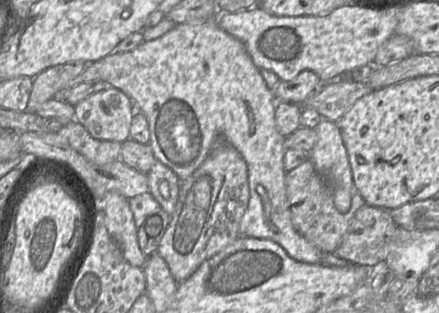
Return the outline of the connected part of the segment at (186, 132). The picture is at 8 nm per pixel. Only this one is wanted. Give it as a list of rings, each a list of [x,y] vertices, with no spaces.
[[[215,18],[175,25],[163,36],[143,41],[129,52],[112,54],[88,64],[76,77],[71,77],[63,65],[49,67],[32,79],[32,89],[26,111],[35,113],[37,107],[53,98],[61,89],[92,80],[102,80],[123,91],[142,112],[150,129],[150,146],[156,160],[172,169],[180,181],[187,179],[206,160],[215,144],[224,139],[242,155],[248,167],[250,198],[245,214],[240,221],[240,236],[270,239],[278,243],[287,254],[298,262],[320,264],[323,252],[305,239],[293,226],[286,193],[284,167],[285,141],[277,128],[275,110],[276,96],[265,80],[260,69],[253,63],[244,44],[221,29]]]

